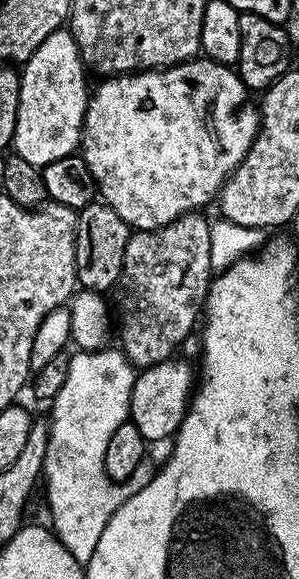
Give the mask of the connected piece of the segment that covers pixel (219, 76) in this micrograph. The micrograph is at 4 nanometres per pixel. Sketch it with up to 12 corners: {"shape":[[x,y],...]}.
{"shape":[[208,58],[92,89],[79,154],[138,232],[218,199],[259,108]]}

